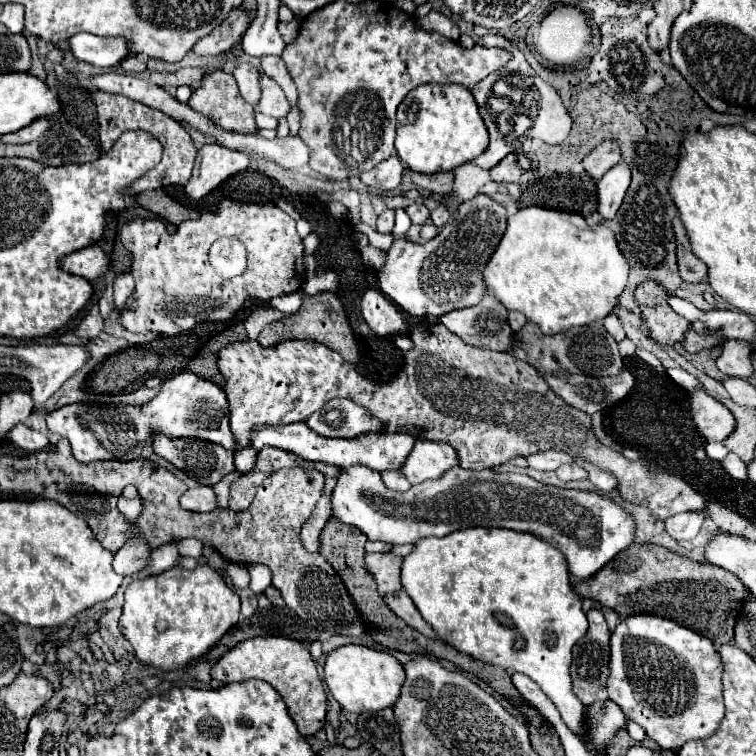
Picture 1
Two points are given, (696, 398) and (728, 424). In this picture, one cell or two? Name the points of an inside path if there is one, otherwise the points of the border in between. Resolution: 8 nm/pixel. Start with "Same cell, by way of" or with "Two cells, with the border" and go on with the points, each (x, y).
Same cell, by way of (713, 411)

